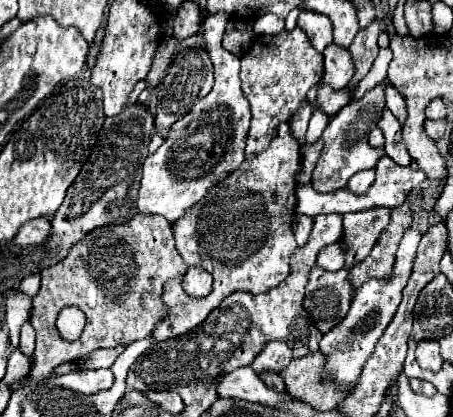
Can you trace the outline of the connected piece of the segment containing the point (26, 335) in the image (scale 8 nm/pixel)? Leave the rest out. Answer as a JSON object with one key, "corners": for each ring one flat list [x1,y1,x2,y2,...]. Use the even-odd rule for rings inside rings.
{"corners":[[26,321,20,331,19,349,22,354,26,354,32,362,32,354,34,354,34,328,30,321]]}

